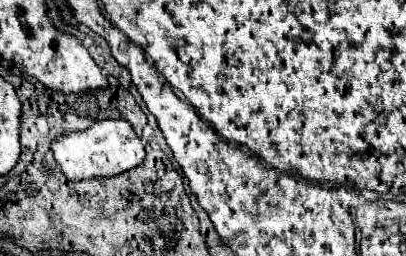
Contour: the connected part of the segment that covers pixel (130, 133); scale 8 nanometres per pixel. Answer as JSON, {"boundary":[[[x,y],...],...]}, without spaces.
{"boundary":[[[104,119],[94,123],[86,131],[62,133],[50,145],[50,151],[56,163],[62,167],[62,173],[70,181],[94,179],[94,177],[112,177],[120,175],[144,161],[144,145],[134,133],[132,125],[124,119]]]}

